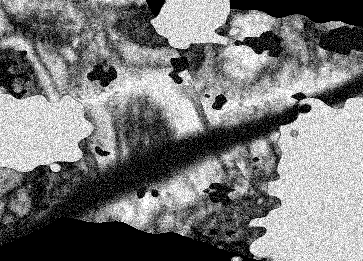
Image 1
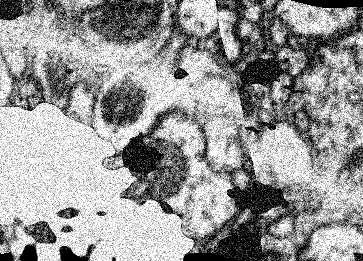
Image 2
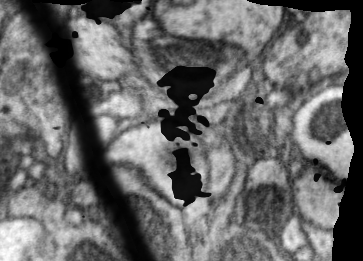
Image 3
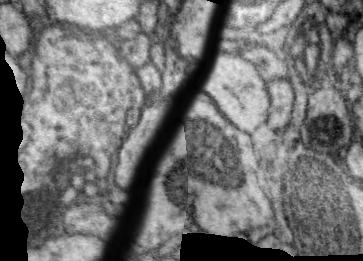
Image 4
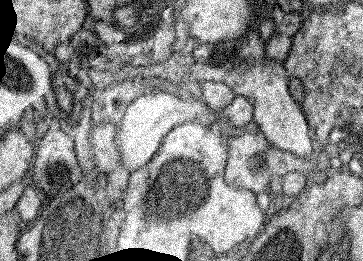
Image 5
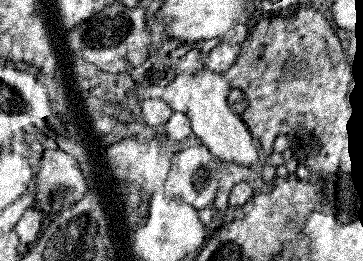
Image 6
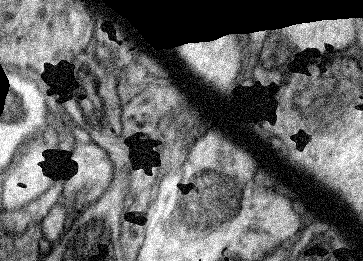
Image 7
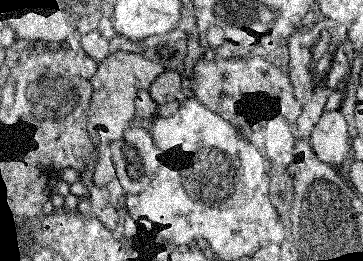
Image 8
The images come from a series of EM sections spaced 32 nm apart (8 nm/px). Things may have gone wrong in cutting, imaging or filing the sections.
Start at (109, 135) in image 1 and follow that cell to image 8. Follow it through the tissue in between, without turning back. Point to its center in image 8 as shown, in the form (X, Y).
(280, 134)

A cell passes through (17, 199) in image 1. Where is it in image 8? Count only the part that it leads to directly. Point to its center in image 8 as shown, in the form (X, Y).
(362, 179)

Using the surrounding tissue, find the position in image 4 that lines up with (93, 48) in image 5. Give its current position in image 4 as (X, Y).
(307, 20)

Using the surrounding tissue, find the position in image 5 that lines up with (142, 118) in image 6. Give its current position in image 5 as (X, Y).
(204, 99)

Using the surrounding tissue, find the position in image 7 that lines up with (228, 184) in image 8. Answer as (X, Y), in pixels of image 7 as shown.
(192, 210)

